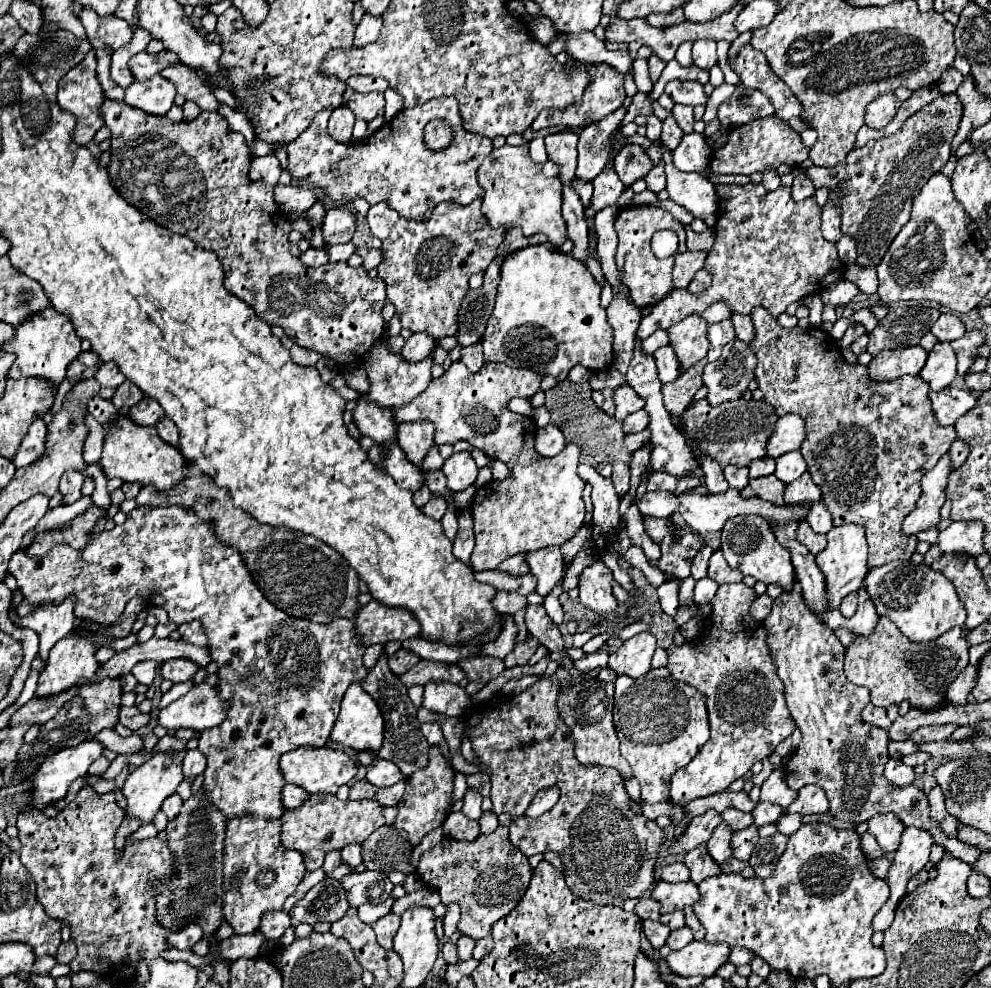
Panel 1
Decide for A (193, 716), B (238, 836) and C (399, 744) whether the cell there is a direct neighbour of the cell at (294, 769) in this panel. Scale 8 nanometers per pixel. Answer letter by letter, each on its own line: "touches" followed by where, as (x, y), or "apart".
A: apart
B: apart
C: apart

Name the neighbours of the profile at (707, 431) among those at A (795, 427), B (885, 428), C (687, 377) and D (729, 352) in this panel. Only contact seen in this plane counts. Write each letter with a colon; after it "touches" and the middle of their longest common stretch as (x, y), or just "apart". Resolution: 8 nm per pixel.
A: touches (769, 435)
B: touches (772, 406)
C: touches (685, 408)
D: touches (722, 402)

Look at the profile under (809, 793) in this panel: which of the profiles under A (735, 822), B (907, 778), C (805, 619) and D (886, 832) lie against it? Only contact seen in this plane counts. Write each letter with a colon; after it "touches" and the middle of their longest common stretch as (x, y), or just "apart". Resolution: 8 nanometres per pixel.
A: apart
B: apart
C: touches (822, 789)
D: apart

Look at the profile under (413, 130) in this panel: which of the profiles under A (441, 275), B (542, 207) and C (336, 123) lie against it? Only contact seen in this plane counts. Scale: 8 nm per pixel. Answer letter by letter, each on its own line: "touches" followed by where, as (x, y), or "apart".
A: touches (400, 214)
B: touches (476, 174)
C: touches (330, 136)

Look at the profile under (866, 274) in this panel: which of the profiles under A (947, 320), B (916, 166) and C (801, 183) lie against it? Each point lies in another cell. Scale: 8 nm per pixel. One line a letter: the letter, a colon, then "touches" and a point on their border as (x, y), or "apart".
A: apart
B: touches (865, 265)
C: apart

